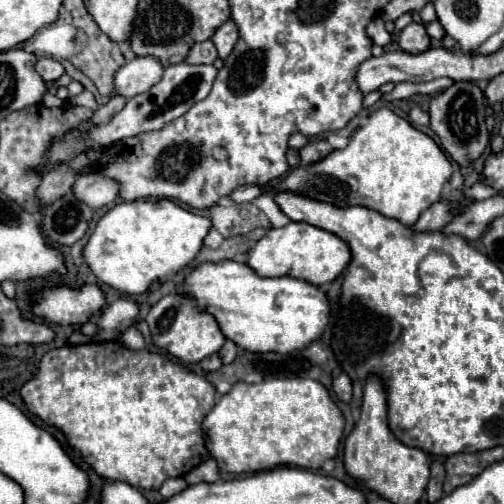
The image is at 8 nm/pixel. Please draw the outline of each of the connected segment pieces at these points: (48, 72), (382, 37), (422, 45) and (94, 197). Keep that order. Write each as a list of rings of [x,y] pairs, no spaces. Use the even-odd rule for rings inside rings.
[[[39,57],[35,63],[35,71],[43,77],[43,81],[55,81],[63,75],[63,65],[51,57]]]
[[[381,17],[373,19],[373,21],[367,25],[367,37],[369,37],[373,43],[381,45],[381,47],[391,41],[391,35],[385,31],[385,25],[383,25],[383,19],[381,19]]]
[[[409,23],[403,29],[403,33],[399,35],[399,45],[405,53],[417,55],[417,53],[423,53],[431,47],[431,39],[421,23]]]
[[[85,173],[79,175],[73,183],[73,195],[87,207],[97,209],[115,201],[117,183],[109,181],[107,177],[101,177],[101,173]]]

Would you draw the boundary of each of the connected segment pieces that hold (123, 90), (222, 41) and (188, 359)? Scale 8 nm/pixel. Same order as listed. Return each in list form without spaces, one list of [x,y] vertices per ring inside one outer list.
[[[135,57],[115,73],[115,87],[125,99],[131,99],[159,83],[163,71],[165,67],[157,57]]]
[[[229,19],[229,21],[225,21],[225,23],[215,31],[215,35],[213,35],[211,39],[213,39],[213,43],[217,45],[219,57],[221,57],[221,59],[227,59],[229,53],[233,51],[233,47],[235,47],[237,39],[239,39],[239,29],[237,29],[237,25]]]
[[[167,295],[163,297],[157,305],[153,305],[145,317],[149,331],[151,331],[151,341],[155,347],[165,349],[173,357],[177,357],[181,363],[199,363],[201,359],[217,353],[221,345],[225,343],[225,337],[213,317],[207,313],[201,313],[195,305],[193,299],[185,295]]]

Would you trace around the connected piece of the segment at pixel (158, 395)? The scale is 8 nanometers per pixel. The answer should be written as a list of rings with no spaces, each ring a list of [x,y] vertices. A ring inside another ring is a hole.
[[[93,341],[93,343],[85,343],[85,345],[67,345],[67,347],[53,349],[47,355],[43,355],[37,375],[33,379],[29,379],[21,387],[19,393],[21,393],[21,399],[23,399],[25,407],[35,417],[39,417],[41,421],[45,421],[47,425],[59,429],[67,437],[69,447],[73,451],[77,451],[83,457],[83,461],[87,465],[91,465],[97,475],[101,475],[105,479],[125,481],[125,483],[129,483],[133,487],[139,487],[139,489],[159,489],[165,479],[169,479],[169,477],[181,477],[181,475],[189,473],[193,467],[197,467],[199,463],[203,463],[205,459],[209,459],[209,451],[205,447],[205,439],[203,439],[203,431],[201,431],[201,421],[205,419],[205,415],[209,413],[209,409],[213,409],[213,405],[215,405],[215,389],[213,389],[213,385],[205,377],[191,373],[189,369],[181,367],[179,363],[173,363],[171,359],[167,359],[167,357],[163,357],[159,353],[151,353],[147,349],[143,349],[143,351],[131,351],[131,349],[127,349],[119,341],[105,341],[105,343],[95,343]]]

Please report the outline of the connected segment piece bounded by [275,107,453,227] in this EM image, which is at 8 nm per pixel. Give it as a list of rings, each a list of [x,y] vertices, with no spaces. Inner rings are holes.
[[[381,107],[369,115],[367,125],[353,133],[347,147],[331,151],[315,163],[299,163],[285,175],[275,191],[299,193],[337,207],[361,205],[411,227],[419,215],[439,199],[451,173],[451,161],[431,137],[417,131],[387,107]]]

